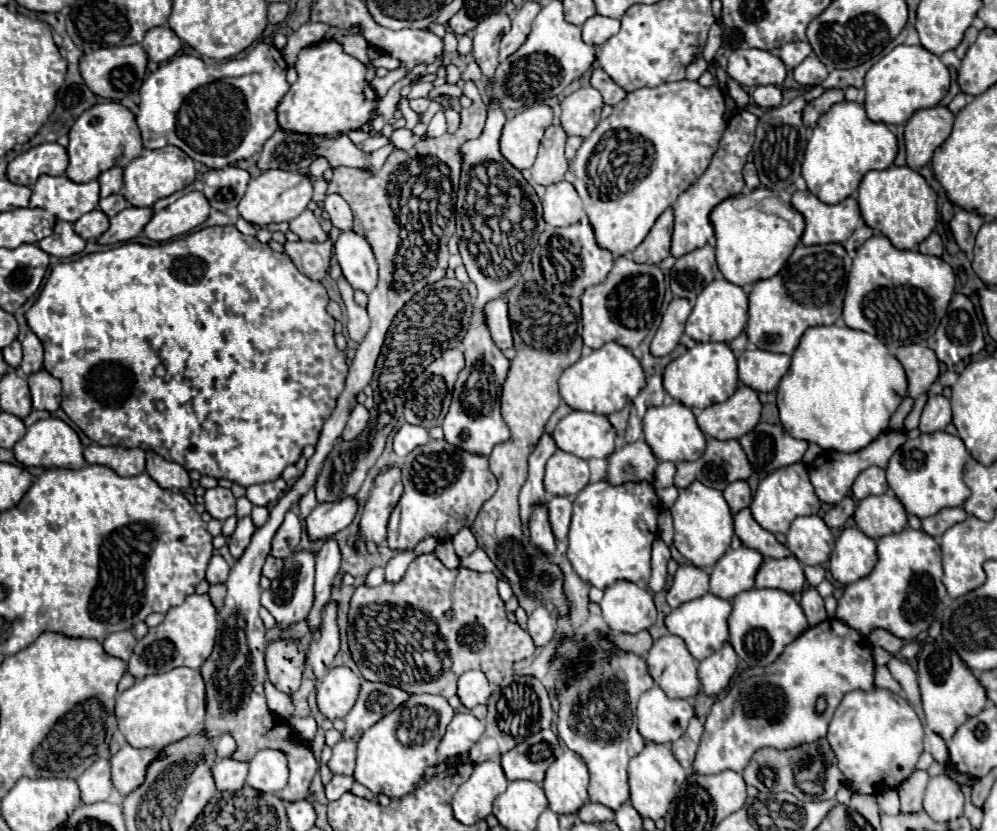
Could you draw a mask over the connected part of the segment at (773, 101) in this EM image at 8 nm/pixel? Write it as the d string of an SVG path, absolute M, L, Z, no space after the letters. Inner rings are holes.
M758 86L752 94L752 100L760 106L760 108L774 108L782 102L782 92L778 86Z

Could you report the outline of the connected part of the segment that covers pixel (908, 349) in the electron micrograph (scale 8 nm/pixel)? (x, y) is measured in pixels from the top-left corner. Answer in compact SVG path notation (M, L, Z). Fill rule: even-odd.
M910 344L896 350L896 358L902 362L908 376L908 394L912 398L928 392L932 382L940 374L938 358L934 350L922 344Z

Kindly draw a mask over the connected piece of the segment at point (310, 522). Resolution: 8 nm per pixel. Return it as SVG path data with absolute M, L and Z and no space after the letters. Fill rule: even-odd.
M346 496L338 502L318 502L318 506L306 518L308 534L312 540L334 536L338 530L346 528L358 512L358 498Z

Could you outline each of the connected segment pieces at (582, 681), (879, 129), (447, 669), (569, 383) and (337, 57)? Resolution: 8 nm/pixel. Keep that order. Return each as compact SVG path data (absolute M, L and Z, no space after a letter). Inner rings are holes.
M600 630L584 634L588 668L564 680L558 696L558 736L576 754L580 754L590 772L588 794L592 802L618 810L628 802L628 762L644 748L644 738L636 728L636 704L640 694L654 686L654 678L646 670L646 660L634 652L622 652Z
M838 102L830 106L812 130L804 150L802 178L808 190L826 204L838 204L858 190L862 176L868 170L886 170L898 154L898 140L882 122L872 122L858 102Z
M434 554L416 556L400 582L382 582L376 588L360 584L356 588L348 610L348 646L362 678L402 688L408 694L430 692L446 698L456 694L456 680L462 672L482 670L490 684L498 686L514 662L532 656L536 650L532 636L508 620L494 574L474 572L464 566L448 570Z
M608 342L562 372L560 396L572 410L612 414L622 410L630 400L634 400L636 394L644 388L644 384L644 370L638 358L628 348L616 342Z
M322 40L300 50L296 58L298 80L290 86L290 92L278 104L278 124L288 132L302 134L346 134L360 128L376 110L380 96L366 82L366 66L360 60L346 54L336 40Z

